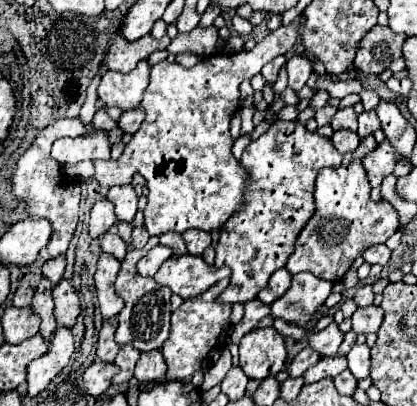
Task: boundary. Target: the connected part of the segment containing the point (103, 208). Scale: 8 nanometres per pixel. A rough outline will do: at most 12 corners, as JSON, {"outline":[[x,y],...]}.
{"outline":[[100,200],[90,212],[90,236],[98,238],[116,224],[114,206]]}

